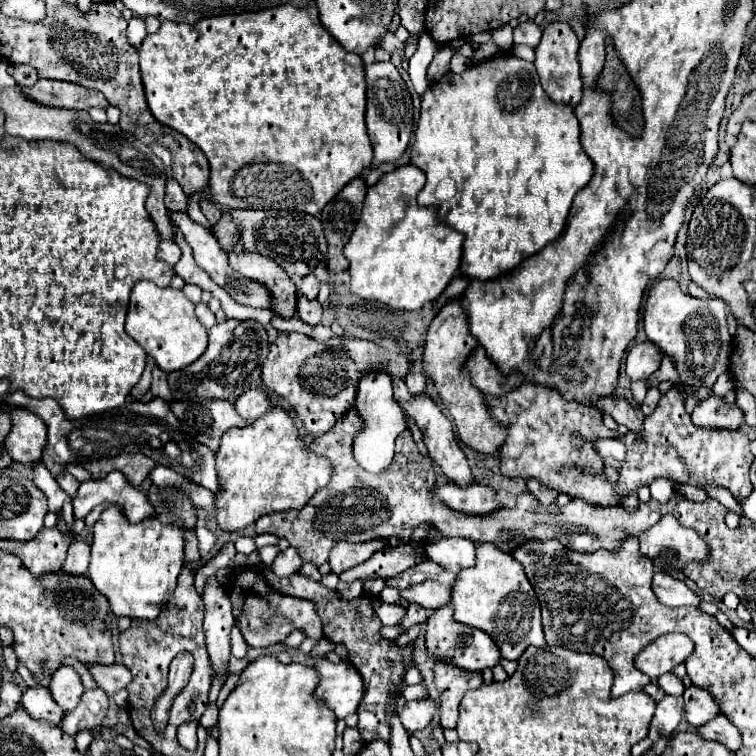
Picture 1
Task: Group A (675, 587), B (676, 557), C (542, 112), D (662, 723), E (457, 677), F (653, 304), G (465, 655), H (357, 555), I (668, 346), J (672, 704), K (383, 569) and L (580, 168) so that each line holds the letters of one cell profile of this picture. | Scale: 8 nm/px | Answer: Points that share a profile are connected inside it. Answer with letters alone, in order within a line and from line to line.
A
B
C L
D J
E
F I
G
H
K

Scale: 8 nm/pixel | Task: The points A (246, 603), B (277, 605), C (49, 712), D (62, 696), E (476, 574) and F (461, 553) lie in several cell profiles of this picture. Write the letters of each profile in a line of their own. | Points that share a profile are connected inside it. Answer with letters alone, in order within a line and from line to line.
A B
C
D
E
F

